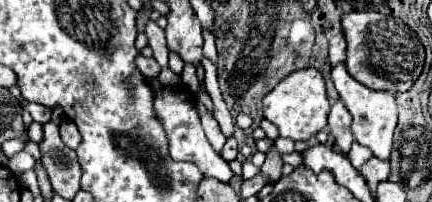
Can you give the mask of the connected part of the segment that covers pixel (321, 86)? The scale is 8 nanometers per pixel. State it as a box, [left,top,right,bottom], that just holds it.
[264,68,330,140]

